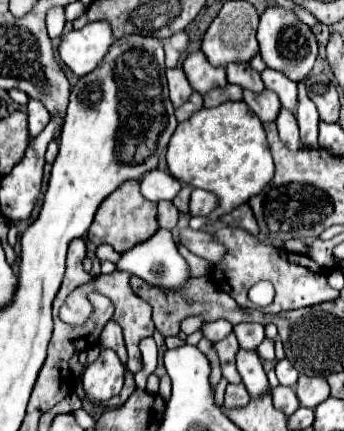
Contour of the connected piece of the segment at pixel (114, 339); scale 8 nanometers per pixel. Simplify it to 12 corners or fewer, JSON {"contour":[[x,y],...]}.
{"contour":[[108,321],[100,345],[114,349],[126,365],[122,329]]}

